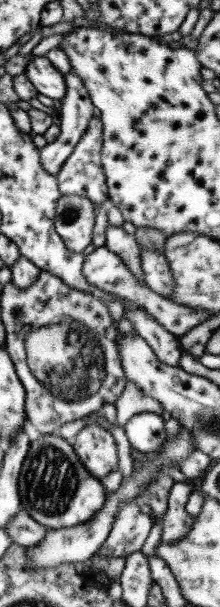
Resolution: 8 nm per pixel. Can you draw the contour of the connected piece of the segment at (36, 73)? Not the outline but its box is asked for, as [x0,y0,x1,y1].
[25,55,66,103]

